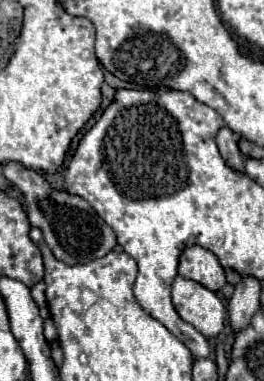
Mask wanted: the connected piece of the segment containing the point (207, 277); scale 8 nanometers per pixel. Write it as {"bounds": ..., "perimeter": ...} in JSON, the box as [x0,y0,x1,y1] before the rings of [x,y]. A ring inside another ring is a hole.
{"bounds":[178,245,226,291],"perimeter":[[[200,245],[186,247],[180,253],[178,275],[182,275],[184,279],[192,279],[210,291],[220,291],[226,285],[226,275],[216,261],[216,255]]]}

